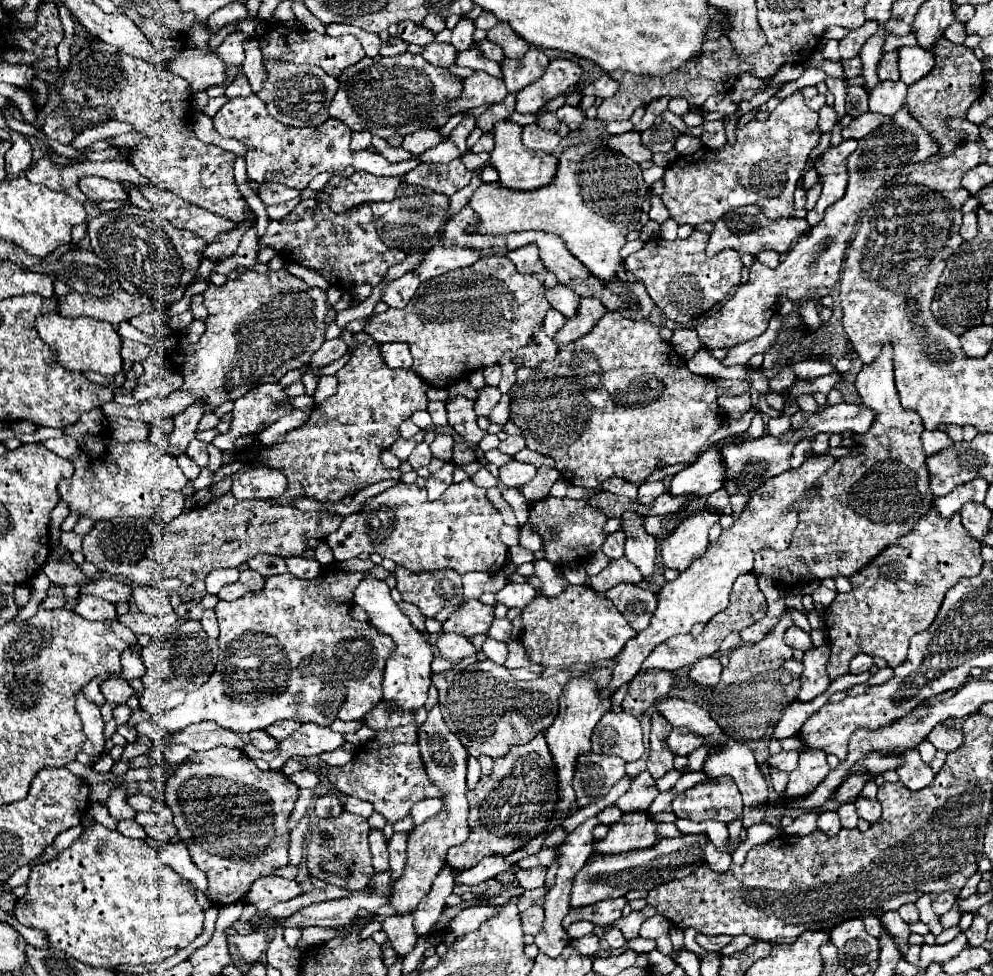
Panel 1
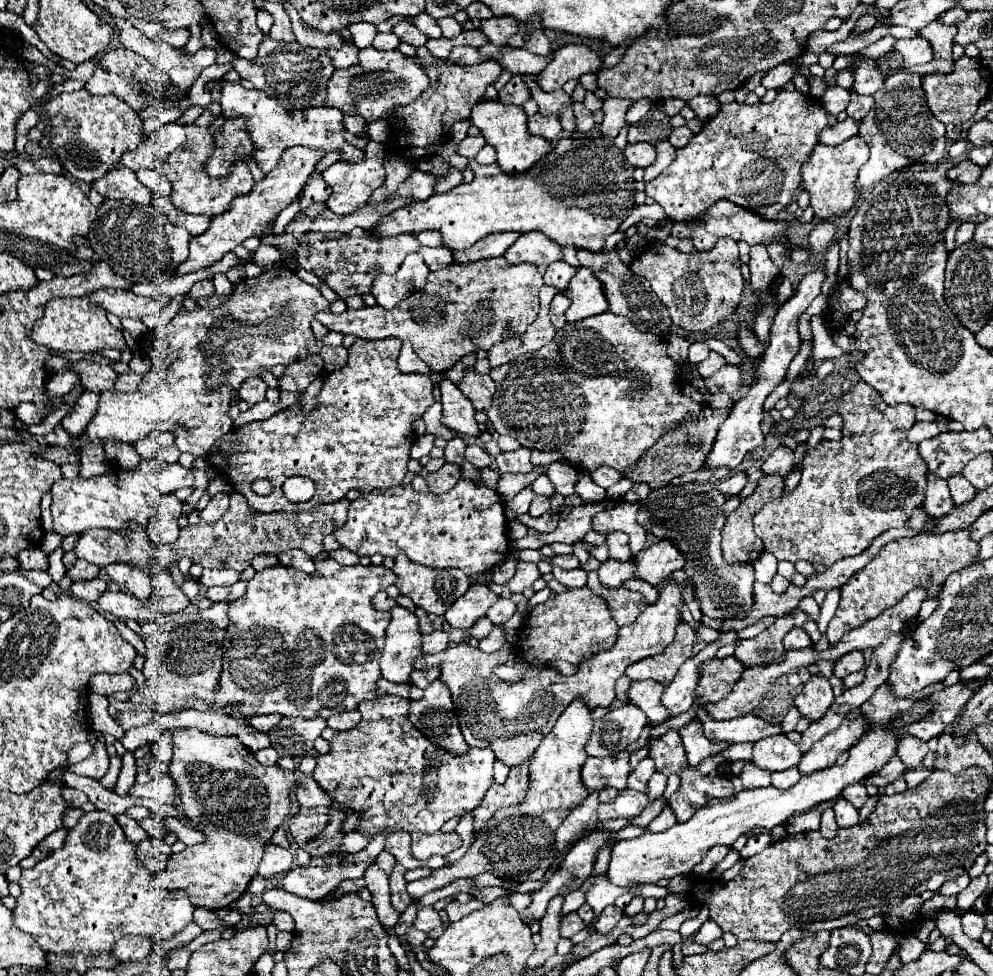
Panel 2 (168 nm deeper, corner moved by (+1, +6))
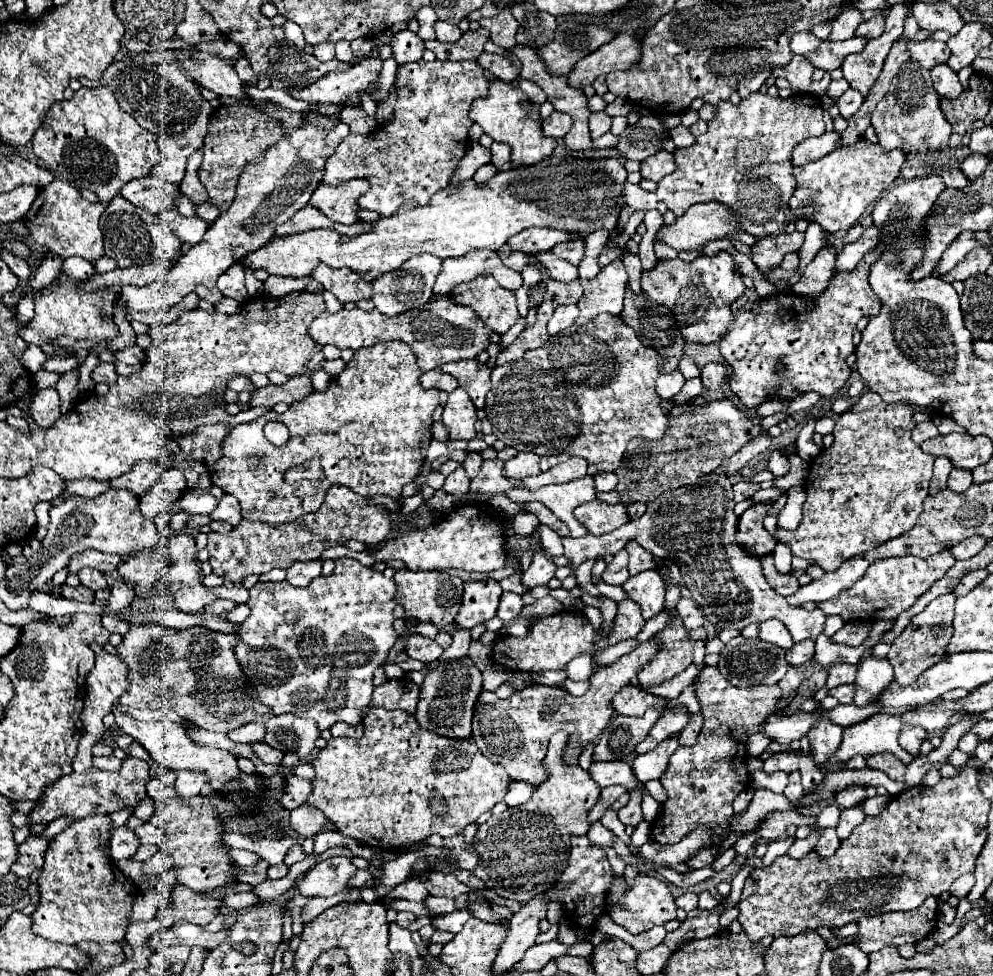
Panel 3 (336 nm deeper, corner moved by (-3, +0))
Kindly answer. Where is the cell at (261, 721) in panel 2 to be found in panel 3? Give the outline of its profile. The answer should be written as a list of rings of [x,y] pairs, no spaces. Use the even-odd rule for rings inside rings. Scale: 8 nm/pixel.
[[[248,723],[240,729],[234,729],[228,733],[228,737],[236,743],[254,743],[254,741],[264,741],[266,727],[264,723]]]

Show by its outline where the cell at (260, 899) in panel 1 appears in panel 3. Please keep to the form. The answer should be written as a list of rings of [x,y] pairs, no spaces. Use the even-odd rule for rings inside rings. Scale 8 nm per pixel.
[[[330,857],[318,865],[314,865],[310,871],[306,871],[296,881],[296,891],[302,897],[320,897],[328,899],[338,893],[342,893],[350,879],[354,877],[356,867],[346,857]]]

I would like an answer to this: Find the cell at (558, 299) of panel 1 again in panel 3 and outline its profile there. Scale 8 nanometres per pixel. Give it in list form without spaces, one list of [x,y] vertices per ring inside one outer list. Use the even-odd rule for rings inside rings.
[[[546,251],[546,253],[540,253],[538,257],[540,257],[540,261],[548,267],[550,279],[560,281],[560,283],[572,283],[572,281],[578,279],[578,267],[574,267],[574,265],[570,265],[570,263],[558,259],[558,257],[554,257],[554,255],[548,253],[548,251]]]

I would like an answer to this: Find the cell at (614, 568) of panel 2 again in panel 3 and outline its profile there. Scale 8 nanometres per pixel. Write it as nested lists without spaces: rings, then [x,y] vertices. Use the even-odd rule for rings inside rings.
[[[622,549],[614,555],[612,563],[606,567],[602,581],[608,585],[624,585],[624,581],[630,577],[628,573],[628,553]]]

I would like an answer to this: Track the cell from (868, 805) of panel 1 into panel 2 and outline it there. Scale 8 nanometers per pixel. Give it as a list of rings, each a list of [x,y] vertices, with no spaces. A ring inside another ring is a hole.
[[[852,783],[850,787],[842,789],[842,797],[848,799],[856,809],[860,809],[862,803],[868,799],[868,793],[866,793],[866,787],[862,783]]]

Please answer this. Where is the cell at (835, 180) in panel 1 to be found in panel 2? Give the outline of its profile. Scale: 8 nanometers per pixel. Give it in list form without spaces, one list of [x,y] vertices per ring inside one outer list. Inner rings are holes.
[[[854,135],[852,139],[836,145],[816,145],[810,153],[810,159],[802,165],[802,189],[810,193],[810,207],[814,209],[816,219],[832,219],[846,215],[858,201],[860,191],[856,189],[856,179],[860,167],[868,161],[868,145],[862,137]]]

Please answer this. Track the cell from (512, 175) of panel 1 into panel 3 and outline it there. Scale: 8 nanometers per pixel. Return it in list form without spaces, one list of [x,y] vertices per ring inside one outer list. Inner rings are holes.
[[[494,81],[488,87],[488,95],[474,101],[470,109],[470,119],[478,123],[486,135],[490,135],[494,141],[506,143],[512,149],[512,165],[534,165],[546,157],[552,155],[556,141],[542,135],[542,119],[538,115],[538,105],[530,103],[528,97],[512,83]]]

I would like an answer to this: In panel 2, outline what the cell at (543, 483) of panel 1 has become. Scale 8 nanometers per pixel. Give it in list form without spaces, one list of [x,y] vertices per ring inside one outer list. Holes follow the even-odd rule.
[[[526,487],[526,489],[522,489],[514,499],[510,499],[508,503],[506,503],[506,511],[508,511],[508,519],[516,519],[516,517],[520,517],[520,515],[524,515],[524,513],[528,513],[528,507],[530,507],[530,501],[534,499],[534,491],[530,489],[530,487]]]

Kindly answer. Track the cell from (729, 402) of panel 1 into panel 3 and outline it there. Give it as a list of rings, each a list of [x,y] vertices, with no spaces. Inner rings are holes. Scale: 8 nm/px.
[[[708,363],[702,369],[700,379],[702,379],[702,383],[704,383],[706,389],[720,391],[724,387],[724,383],[728,381],[728,367],[724,363]]]

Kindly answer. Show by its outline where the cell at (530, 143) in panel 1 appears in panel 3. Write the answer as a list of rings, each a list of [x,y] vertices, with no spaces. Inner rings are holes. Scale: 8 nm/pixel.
[[[554,111],[550,117],[546,117],[542,121],[542,133],[546,137],[554,137],[554,139],[562,139],[572,127],[572,119],[566,113],[558,113]]]

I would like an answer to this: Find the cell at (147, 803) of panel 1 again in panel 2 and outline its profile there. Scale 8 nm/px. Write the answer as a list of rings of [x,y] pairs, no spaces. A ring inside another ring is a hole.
[[[166,773],[162,777],[152,779],[146,785],[134,785],[132,787],[132,795],[172,805],[176,801],[176,797],[178,797],[178,787],[174,787],[174,779]]]

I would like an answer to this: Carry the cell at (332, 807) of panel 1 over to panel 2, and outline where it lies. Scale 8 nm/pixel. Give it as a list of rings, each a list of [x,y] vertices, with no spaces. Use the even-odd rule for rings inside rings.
[[[302,775],[298,779],[298,787],[294,787],[294,797],[300,803],[300,807],[332,805],[328,795],[324,795],[324,791],[318,789],[318,783],[312,777],[306,777],[306,775]]]

